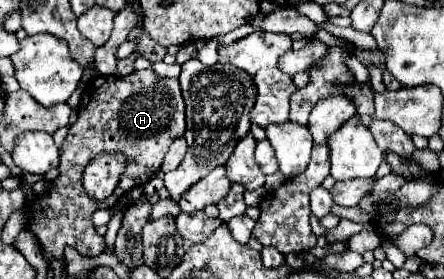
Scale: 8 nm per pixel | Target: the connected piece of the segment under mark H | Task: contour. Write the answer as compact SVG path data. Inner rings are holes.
M148 68L132 72L128 76L98 76L90 80L90 84L82 92L78 118L70 126L62 144L60 176L54 180L48 194L36 198L26 206L28 228L44 248L46 260L62 260L66 244L76 248L84 256L100 256L106 244L104 238L96 234L92 214L102 206L114 206L120 196L134 186L146 184L160 170L170 144L184 134L184 128L184 100L178 78L164 80L158 78L152 68ZM106 150L124 152L130 158L130 164L114 194L104 202L96 202L84 192L80 178L90 158L94 158L96 154L104 154Z

